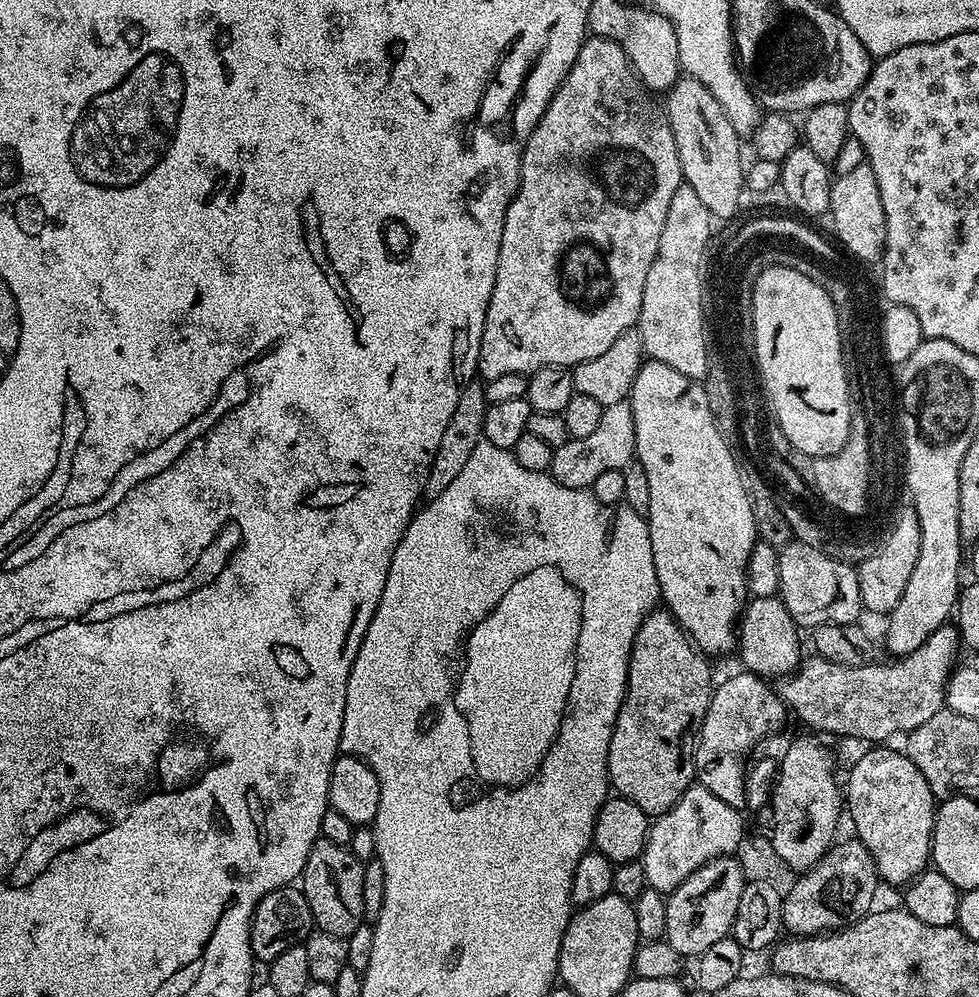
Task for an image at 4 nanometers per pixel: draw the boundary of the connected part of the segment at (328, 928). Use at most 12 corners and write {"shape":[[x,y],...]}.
{"shape":[[323,838],[302,891],[319,931],[346,938],[365,923],[364,864]]}

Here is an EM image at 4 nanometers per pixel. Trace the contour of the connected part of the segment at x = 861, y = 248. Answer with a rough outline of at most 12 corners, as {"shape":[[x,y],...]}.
{"shape":[[865,162],[836,176],[830,217],[839,247],[879,261],[886,214]]}

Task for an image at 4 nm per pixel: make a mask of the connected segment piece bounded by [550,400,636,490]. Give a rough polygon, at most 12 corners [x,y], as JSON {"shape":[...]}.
{"shape":[[628,400],[604,409],[598,430],[554,449],[550,475],[591,489],[636,455]]}

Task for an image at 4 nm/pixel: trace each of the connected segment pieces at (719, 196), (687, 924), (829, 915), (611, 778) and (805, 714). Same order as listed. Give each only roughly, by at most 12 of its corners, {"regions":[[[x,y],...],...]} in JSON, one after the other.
{"regions":[[[702,82],[668,89],[683,183],[717,221],[746,192],[741,133]],[[719,856],[667,893],[664,940],[698,957],[730,935],[745,883]],[[861,840],[833,843],[783,893],[783,931],[823,936],[873,911]],[[642,622],[608,783],[655,818],[696,780],[709,657]],[[962,641],[889,664],[809,655],[774,687],[813,733],[888,742],[945,707]]]}

